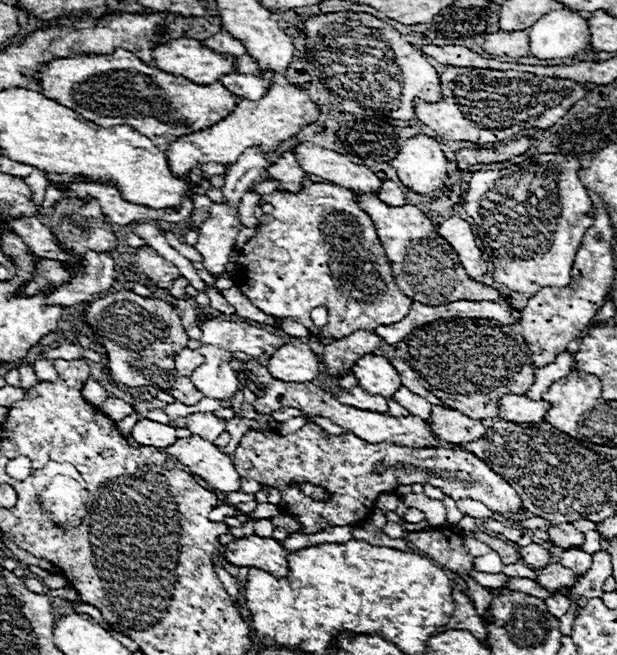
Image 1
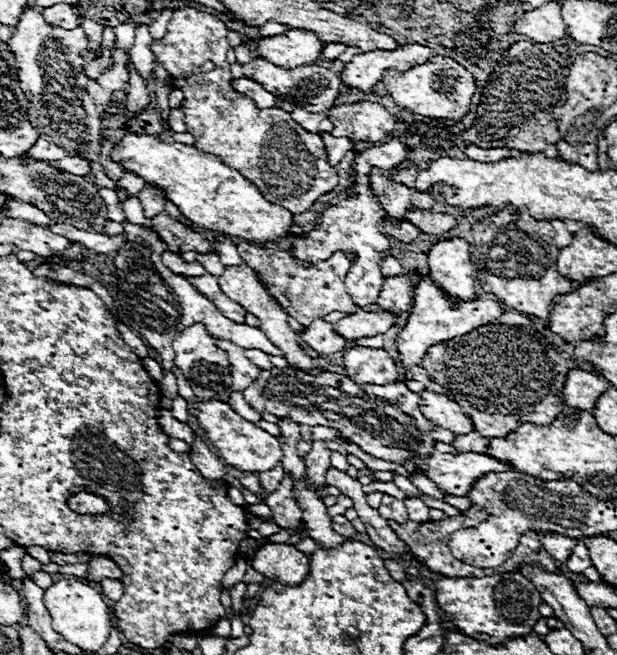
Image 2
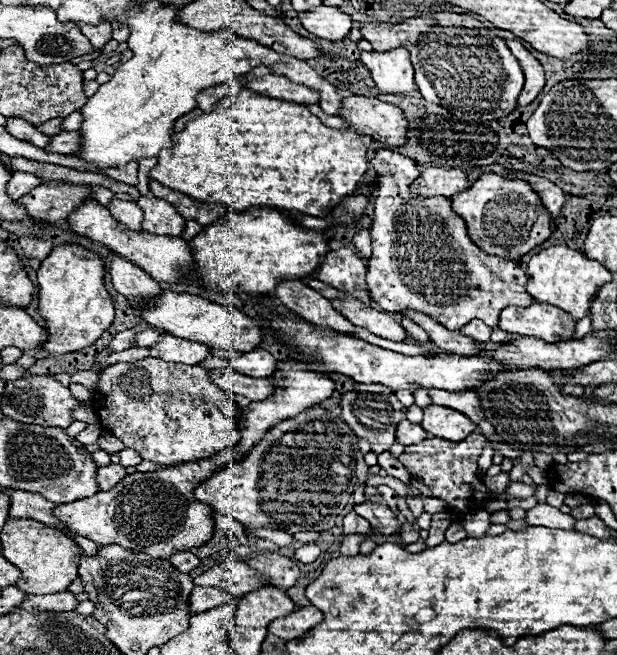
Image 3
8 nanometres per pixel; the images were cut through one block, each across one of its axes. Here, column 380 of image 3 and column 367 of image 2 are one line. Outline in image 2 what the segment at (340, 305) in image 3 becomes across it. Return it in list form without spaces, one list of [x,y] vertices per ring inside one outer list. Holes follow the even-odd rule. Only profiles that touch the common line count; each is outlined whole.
[[[360,312],[360,314],[348,314],[346,318],[334,322],[334,330],[348,342],[368,336],[384,334],[390,326],[396,324],[394,314],[390,312]]]

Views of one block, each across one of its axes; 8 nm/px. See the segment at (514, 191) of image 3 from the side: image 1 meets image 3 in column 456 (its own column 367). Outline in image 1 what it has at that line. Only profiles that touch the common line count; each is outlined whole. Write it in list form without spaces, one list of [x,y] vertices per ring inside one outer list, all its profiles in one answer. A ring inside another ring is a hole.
[[[356,192],[358,206],[374,220],[376,234],[382,242],[384,254],[392,264],[392,274],[398,284],[398,288],[416,302],[426,302],[430,306],[442,306],[450,304],[456,300],[488,300],[496,302],[498,300],[498,290],[472,280],[466,270],[462,268],[454,248],[440,238],[436,224],[426,218],[422,210],[418,210],[412,204],[404,206],[388,206],[382,200],[378,200],[376,194],[362,194]]]

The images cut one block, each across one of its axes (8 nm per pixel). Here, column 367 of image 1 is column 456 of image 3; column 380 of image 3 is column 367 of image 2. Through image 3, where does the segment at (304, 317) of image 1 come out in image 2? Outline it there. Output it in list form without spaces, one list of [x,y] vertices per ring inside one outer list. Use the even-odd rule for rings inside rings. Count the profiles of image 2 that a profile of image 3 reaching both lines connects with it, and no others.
[[[396,138],[386,144],[372,146],[364,152],[360,152],[352,162],[352,168],[356,170],[356,182],[354,182],[352,194],[348,194],[336,206],[328,206],[322,212],[322,220],[316,228],[292,238],[294,254],[300,260],[324,262],[338,250],[354,258],[352,268],[346,274],[346,290],[348,290],[352,302],[360,308],[368,308],[368,306],[376,304],[376,298],[378,298],[378,294],[382,290],[382,282],[384,282],[380,264],[386,256],[390,256],[390,242],[382,232],[382,224],[386,220],[386,210],[382,208],[382,204],[370,190],[370,170],[372,170],[372,166],[398,166],[402,160],[406,160],[406,152],[408,150],[404,148],[404,144]]]

